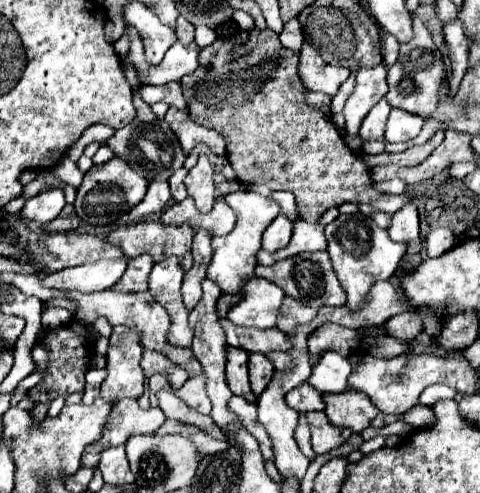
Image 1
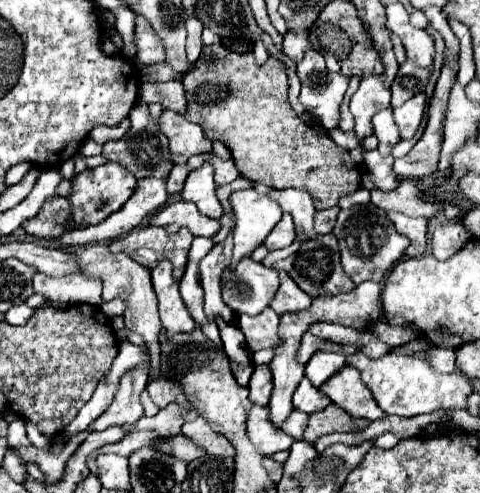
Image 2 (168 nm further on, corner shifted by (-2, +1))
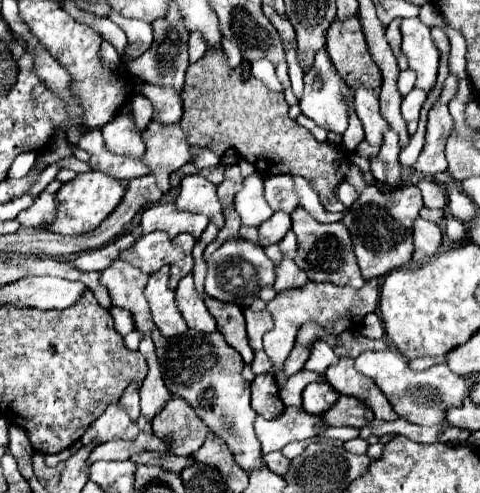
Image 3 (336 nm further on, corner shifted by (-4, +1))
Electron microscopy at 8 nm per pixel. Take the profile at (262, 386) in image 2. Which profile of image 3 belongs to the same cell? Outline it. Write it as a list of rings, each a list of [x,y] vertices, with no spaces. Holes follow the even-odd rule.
[[[265,373],[265,375],[255,377],[255,381],[251,383],[251,407],[255,409],[257,415],[263,415],[263,417],[281,415],[285,405],[279,397],[279,389],[273,375]]]

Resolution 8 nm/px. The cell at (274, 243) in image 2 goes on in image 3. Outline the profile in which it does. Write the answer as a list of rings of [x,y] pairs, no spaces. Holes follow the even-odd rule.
[[[273,213],[273,217],[269,217],[269,221],[263,221],[263,225],[259,225],[259,243],[263,247],[279,243],[285,233],[291,229],[291,217],[287,213]]]

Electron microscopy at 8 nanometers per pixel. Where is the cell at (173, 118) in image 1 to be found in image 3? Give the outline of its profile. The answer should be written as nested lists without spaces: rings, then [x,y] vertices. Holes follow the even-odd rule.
[[[155,121],[147,125],[141,137],[147,145],[143,161],[149,165],[149,169],[153,169],[157,187],[165,193],[169,191],[169,175],[193,159],[187,137],[181,131],[179,123],[161,125]]]

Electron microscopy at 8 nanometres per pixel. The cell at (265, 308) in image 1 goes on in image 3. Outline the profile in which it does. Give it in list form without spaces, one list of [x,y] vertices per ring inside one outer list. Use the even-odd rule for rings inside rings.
[[[231,237],[221,245],[213,257],[207,261],[207,277],[205,277],[205,293],[219,301],[237,303],[241,309],[249,307],[253,299],[259,295],[259,289],[271,285],[275,281],[275,265],[265,255],[261,245],[255,245],[241,237]]]

